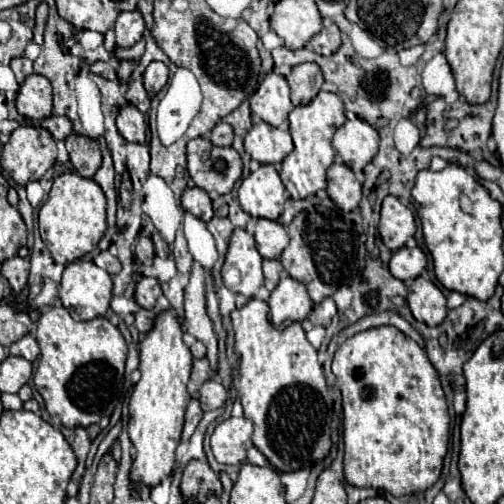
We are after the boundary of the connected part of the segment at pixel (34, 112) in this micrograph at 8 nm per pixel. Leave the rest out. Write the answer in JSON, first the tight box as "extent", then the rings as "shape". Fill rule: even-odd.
{"extent":[16,75,52,121],"shape":[[[44,75],[26,77],[26,81],[22,83],[22,87],[18,91],[16,107],[18,107],[20,115],[34,119],[34,121],[42,121],[42,119],[50,117],[50,113],[52,113],[50,81]]]}

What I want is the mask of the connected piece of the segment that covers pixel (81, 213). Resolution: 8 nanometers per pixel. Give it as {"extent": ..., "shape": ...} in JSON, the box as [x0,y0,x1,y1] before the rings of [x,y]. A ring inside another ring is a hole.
{"extent":[38,171,106,265],"shape":[[[76,171],[58,175],[48,193],[46,203],[40,207],[38,225],[40,225],[40,237],[44,239],[44,245],[48,247],[56,263],[68,265],[84,257],[86,253],[98,247],[98,241],[106,231],[104,191],[100,191],[100,185],[94,179],[80,177]]]}

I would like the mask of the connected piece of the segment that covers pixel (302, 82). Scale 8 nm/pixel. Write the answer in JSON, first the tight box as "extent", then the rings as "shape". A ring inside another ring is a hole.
{"extent":[288,63,324,105],"shape":[[[300,63],[292,69],[288,75],[288,85],[290,85],[290,95],[294,105],[306,105],[310,103],[318,91],[322,89],[324,77],[322,71],[316,63]]]}

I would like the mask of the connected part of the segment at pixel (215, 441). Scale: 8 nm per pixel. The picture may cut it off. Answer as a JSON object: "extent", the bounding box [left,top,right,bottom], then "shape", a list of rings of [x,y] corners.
{"extent":[210,417,252,465],"shape":[[[230,417],[216,425],[210,443],[218,463],[240,465],[246,459],[246,445],[252,437],[252,423],[244,417]]]}

